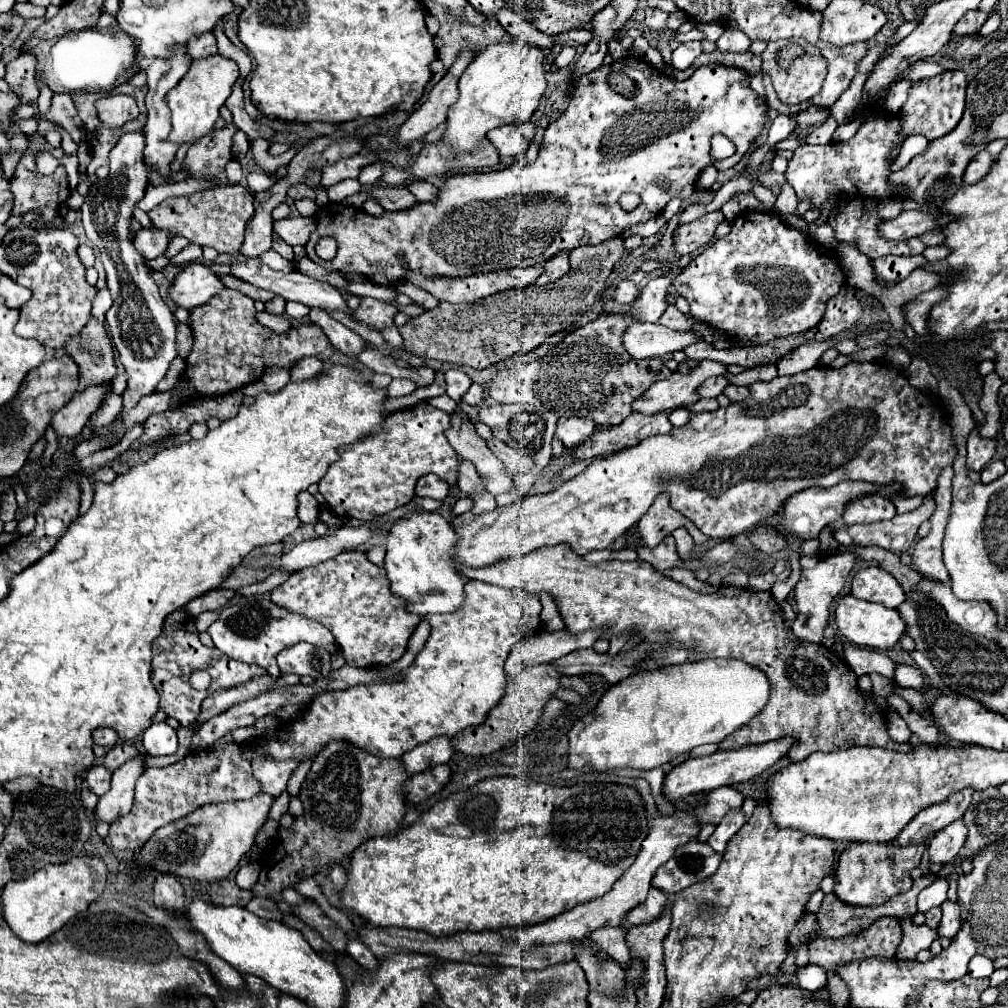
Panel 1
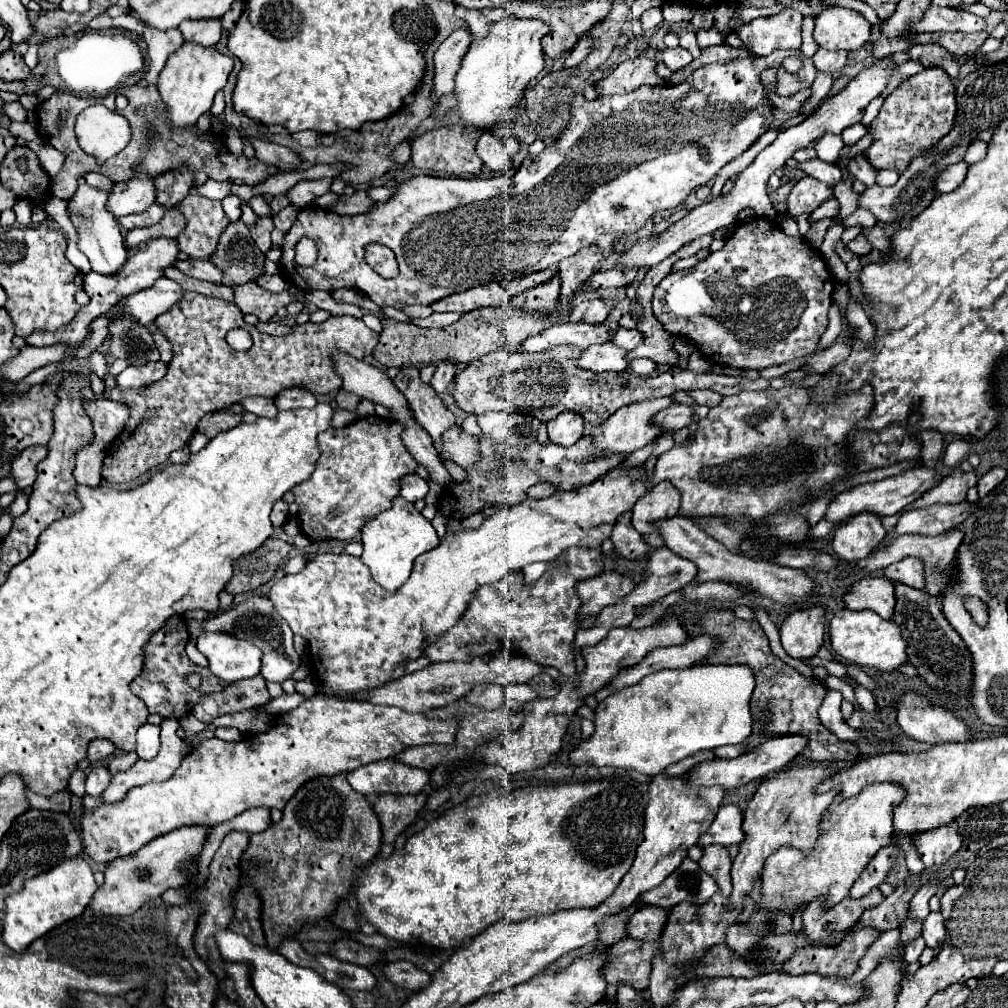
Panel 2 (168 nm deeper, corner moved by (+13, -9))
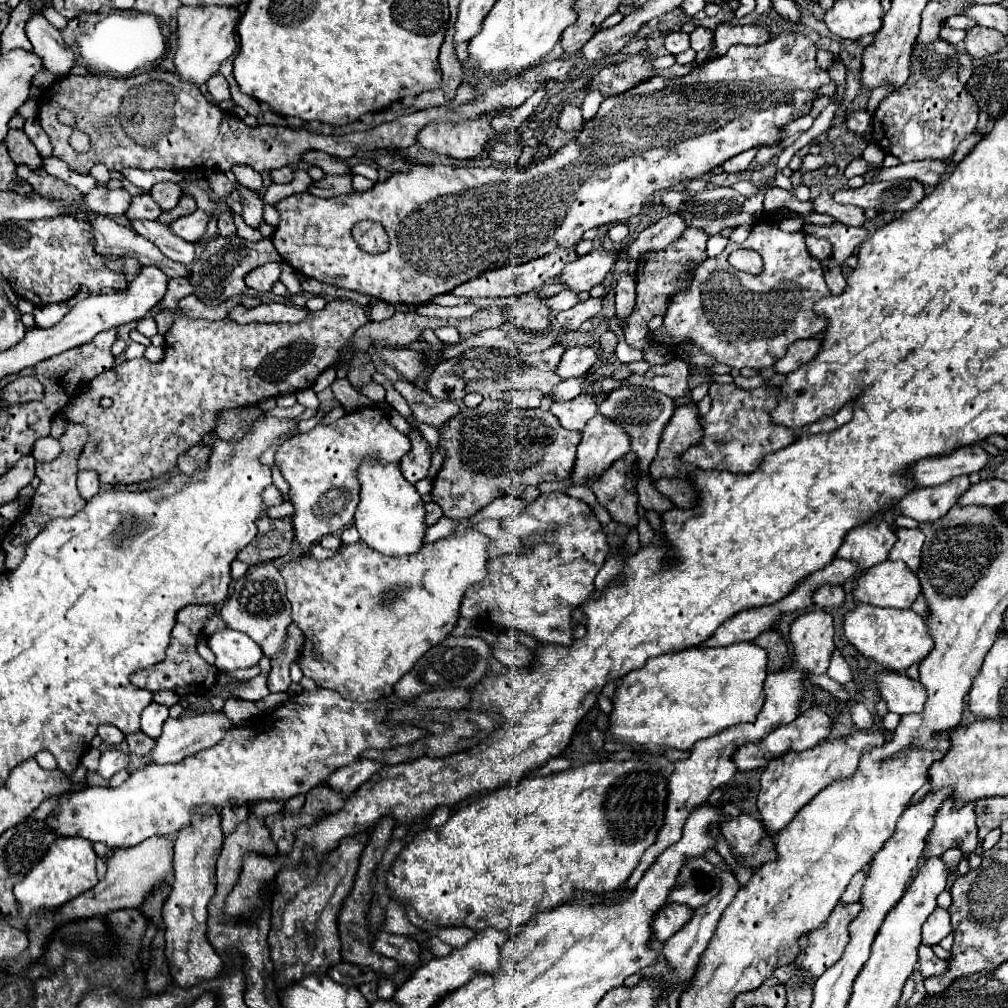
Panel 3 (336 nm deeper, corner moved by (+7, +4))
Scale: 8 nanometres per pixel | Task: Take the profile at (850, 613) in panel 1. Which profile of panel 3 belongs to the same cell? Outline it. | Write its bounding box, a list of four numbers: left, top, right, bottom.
[844,603,934,671]

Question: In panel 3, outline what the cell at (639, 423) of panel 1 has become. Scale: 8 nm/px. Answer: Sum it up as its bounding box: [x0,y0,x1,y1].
[430,399,578,533]

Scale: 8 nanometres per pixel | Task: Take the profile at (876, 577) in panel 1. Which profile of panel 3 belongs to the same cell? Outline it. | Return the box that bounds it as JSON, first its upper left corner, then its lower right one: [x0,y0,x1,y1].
[854,561,920,607]

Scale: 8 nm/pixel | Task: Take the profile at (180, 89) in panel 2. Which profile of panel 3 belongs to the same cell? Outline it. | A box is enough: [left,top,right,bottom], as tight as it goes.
[174,7,240,87]

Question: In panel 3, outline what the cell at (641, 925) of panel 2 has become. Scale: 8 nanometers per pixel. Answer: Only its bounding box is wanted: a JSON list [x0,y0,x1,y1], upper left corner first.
[652,903,692,941]

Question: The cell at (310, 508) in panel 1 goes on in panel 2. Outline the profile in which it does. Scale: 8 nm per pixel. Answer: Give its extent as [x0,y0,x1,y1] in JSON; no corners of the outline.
[270,500,288,528]

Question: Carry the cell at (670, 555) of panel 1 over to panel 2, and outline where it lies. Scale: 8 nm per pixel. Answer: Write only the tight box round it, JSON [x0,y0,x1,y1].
[610,512,648,560]

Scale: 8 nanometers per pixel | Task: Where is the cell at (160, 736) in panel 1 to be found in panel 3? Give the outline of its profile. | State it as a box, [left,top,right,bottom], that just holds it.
[142,703,168,739]

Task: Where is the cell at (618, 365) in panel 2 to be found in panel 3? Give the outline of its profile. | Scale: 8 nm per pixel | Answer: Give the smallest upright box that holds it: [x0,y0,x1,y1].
[558,345,598,379]

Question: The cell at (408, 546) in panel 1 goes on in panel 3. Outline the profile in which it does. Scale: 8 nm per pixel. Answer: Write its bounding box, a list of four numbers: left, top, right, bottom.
[354,461,426,557]

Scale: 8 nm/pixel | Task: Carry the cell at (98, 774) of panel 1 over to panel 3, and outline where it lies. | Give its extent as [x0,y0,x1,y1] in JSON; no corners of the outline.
[98,749,130,779]

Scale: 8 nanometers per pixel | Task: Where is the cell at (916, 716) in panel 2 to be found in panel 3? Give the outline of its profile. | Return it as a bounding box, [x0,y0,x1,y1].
[876,673,926,715]

